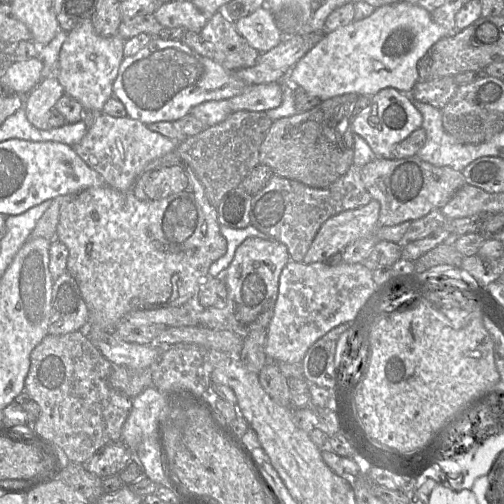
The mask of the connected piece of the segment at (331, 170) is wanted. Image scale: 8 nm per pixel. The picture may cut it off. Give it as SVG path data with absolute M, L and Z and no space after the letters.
M346 93L321 101L305 112L283 117L272 122L260 146L260 163L270 167L274 174L301 182L313 188L326 188L343 176L353 163L353 108L358 100L356 93Z

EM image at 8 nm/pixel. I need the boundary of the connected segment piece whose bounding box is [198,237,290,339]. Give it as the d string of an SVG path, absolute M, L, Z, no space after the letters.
M245 239L237 247L232 262L221 276L228 293L225 306L199 310L198 325L215 331L231 330L243 339L252 330L267 328L278 296L279 277L289 259L287 247L276 239Z

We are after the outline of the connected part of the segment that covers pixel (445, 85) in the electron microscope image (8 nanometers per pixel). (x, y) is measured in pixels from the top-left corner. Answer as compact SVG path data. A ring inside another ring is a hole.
M446 76L431 81L418 81L411 90L411 95L419 102L442 109L455 95L457 88L454 77Z

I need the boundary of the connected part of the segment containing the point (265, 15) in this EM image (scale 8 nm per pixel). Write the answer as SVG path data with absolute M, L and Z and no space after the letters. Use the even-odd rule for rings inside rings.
M267 6L239 19L235 22L235 28L260 53L271 50L284 39L273 12Z

